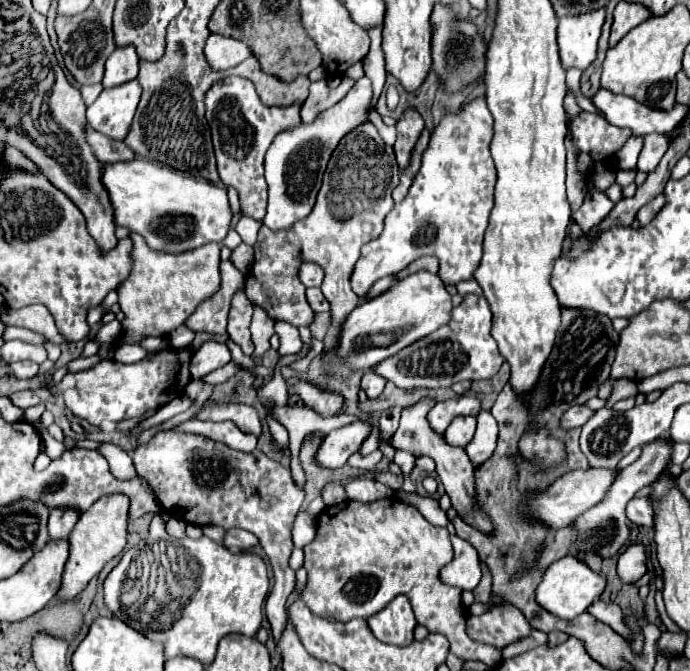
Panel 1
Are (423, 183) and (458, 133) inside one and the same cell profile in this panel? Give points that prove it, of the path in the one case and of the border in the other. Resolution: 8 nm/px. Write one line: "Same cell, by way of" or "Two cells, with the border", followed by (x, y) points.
Same cell, by way of (425, 182), (432, 167)

